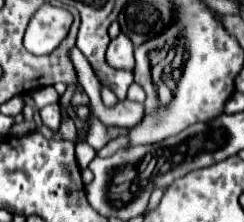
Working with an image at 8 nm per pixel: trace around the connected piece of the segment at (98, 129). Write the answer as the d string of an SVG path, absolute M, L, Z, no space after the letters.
M90 112L88 118L88 136L86 142L94 148L100 150L104 144L108 144L112 138L120 138L120 136L128 136L130 128L118 128L118 126L106 126L98 120L98 116L94 112Z

